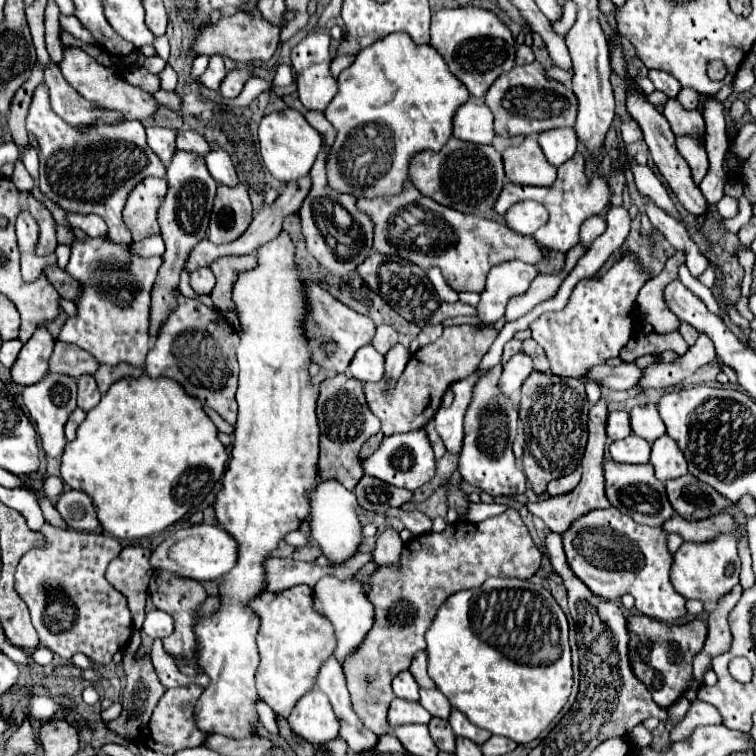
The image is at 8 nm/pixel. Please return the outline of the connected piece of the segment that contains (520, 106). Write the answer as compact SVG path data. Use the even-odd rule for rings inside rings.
M538 61L530 65L514 65L512 71L500 75L500 79L488 89L484 103L494 113L494 131L500 137L528 137L556 127L574 127L578 109L576 95L562 83L548 79Z

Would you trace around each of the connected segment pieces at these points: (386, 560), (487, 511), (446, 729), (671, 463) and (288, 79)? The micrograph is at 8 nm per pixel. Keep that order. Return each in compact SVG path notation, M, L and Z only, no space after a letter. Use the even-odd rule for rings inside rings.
M392 527L384 529L376 541L376 549L374 549L374 563L376 565L390 565L396 563L400 557L404 543L400 541L398 531L394 531Z
M470 503L467 509L467 519L472 523L478 523L502 513L504 513L504 504Z
M434 717L434 719L428 723L428 727L430 727L430 735L432 735L436 747L438 747L440 751L452 753L452 751L454 751L454 739L456 739L456 737L454 737L454 731L452 731L450 723L444 721L444 719Z
M662 435L660 439L656 439L652 443L650 463L654 465L656 477L660 481L676 479L676 477L682 477L688 473L688 465L686 465L684 455L680 453L676 441L670 439L668 435Z
M279 64L276 69L273 85L280 87L288 86L293 81L293 71L289 65Z

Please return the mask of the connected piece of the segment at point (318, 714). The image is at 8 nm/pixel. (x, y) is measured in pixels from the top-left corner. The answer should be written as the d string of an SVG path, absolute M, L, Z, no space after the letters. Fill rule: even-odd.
M312 689L288 717L292 729L310 743L324 743L338 735L338 719L328 697L320 689Z

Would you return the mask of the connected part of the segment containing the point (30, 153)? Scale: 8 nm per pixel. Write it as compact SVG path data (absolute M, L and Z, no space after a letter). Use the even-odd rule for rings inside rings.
M30 147L30 149L24 153L22 161L24 161L24 165L26 165L30 177L32 177L34 181L38 181L38 153L36 153L36 149Z

